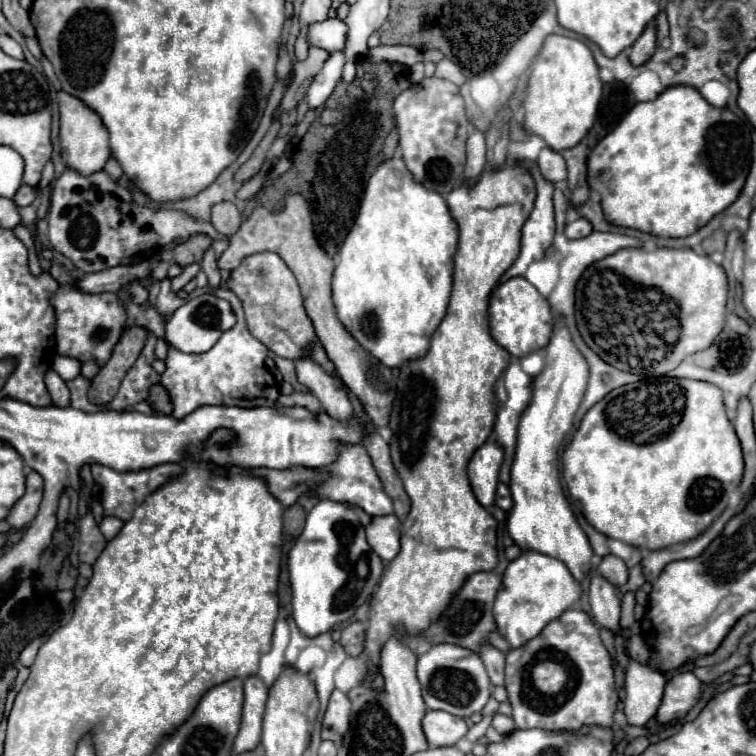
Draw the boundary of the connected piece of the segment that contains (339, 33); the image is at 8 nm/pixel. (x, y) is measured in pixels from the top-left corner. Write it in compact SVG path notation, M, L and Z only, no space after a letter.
M326 19L322 23L314 23L308 31L310 45L322 47L330 53L342 51L346 47L346 35L348 35L348 25L342 19Z

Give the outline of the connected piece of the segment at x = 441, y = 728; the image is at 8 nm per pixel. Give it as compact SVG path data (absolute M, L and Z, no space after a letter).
M428 711L422 719L422 729L430 747L456 745L456 741L468 733L466 721L446 711Z

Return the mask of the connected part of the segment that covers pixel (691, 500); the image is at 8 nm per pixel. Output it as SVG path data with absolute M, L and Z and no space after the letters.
M648 377L646 381L638 381L638 383L630 383L624 387L618 387L614 391L610 391L602 401L598 401L582 419L578 431L574 433L570 445L566 447L561 456L561 475L562 480L568 485L568 491L572 495L574 501L580 501L582 505L582 513L586 517L586 521L600 531L602 535L610 537L610 539L620 539L628 545L634 547L646 547L646 549L664 549L688 539L698 537L700 533L704 533L710 523L726 509L728 505L728 493L734 489L738 489L742 475L744 475L744 459L742 459L742 447L738 443L738 435L734 435L734 427L726 415L726 407L722 401L722 389L706 383L706 381L694 381L694 379L678 379L678 377Z

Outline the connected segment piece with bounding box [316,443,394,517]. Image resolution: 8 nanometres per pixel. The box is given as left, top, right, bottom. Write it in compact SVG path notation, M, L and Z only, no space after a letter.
M358 443L358 445L348 445L348 447L340 447L340 457L336 463L332 463L330 467L326 467L330 471L330 479L320 485L316 491L320 493L320 497L328 497L334 501L342 501L342 503L352 503L362 507L368 515L376 517L376 515L390 515L394 511L394 501L392 497L384 491L384 485L370 461L368 451Z

